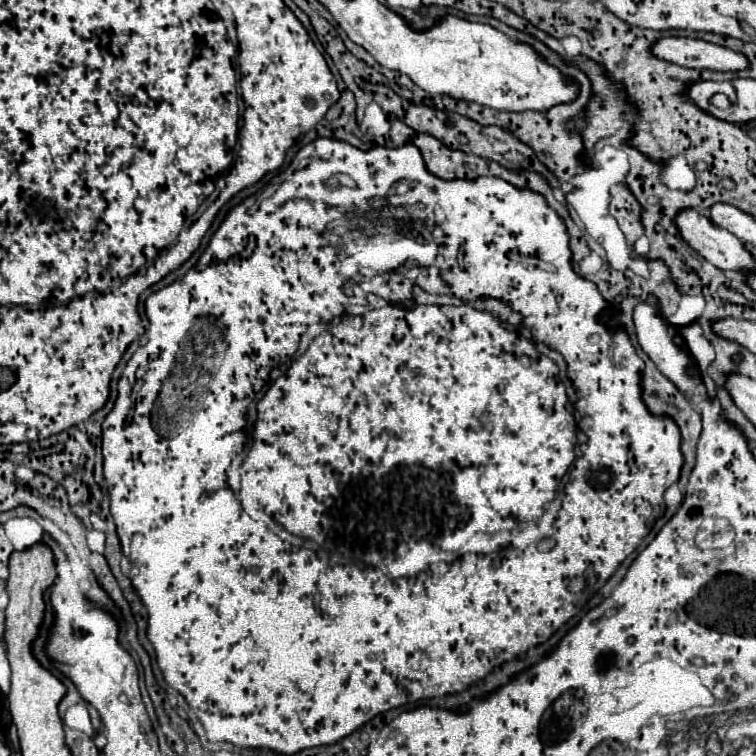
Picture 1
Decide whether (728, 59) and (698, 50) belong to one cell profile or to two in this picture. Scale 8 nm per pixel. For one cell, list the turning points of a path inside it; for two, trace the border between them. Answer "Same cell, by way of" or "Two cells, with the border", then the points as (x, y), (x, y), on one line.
Same cell, by way of (713, 54)

